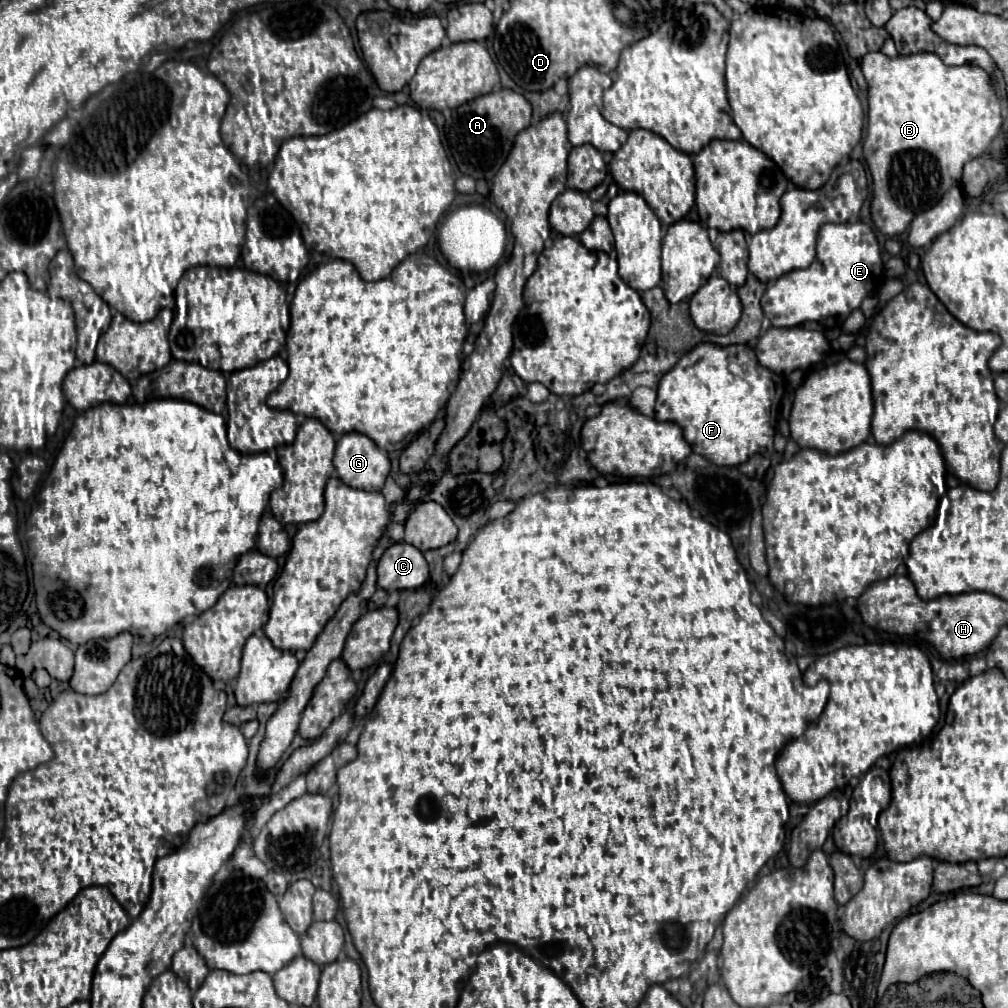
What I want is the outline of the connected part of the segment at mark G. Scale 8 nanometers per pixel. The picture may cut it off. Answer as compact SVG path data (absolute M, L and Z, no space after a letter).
M346 433L336 443L334 467L348 487L380 491L388 477L390 461L370 437L362 433Z

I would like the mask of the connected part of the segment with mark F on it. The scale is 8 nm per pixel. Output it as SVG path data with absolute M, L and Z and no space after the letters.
M700 343L662 377L656 419L680 425L692 451L714 465L740 465L754 453L772 457L776 411L784 397L782 387L782 377L762 367L750 347Z

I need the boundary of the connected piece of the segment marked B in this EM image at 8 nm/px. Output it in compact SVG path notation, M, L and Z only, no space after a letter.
M868 53L862 59L862 73L870 85L868 91L868 135L864 157L872 173L874 199L870 205L872 221L882 235L900 235L910 221L936 205L940 197L962 179L962 167L984 155L1002 125L1000 97L992 77L976 67L948 67L936 53L898 55L890 59L882 53Z

